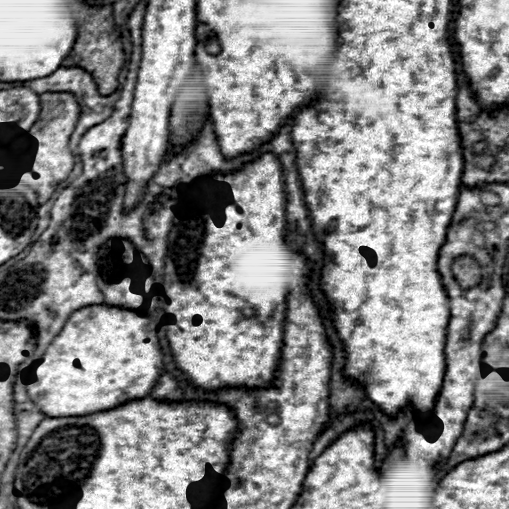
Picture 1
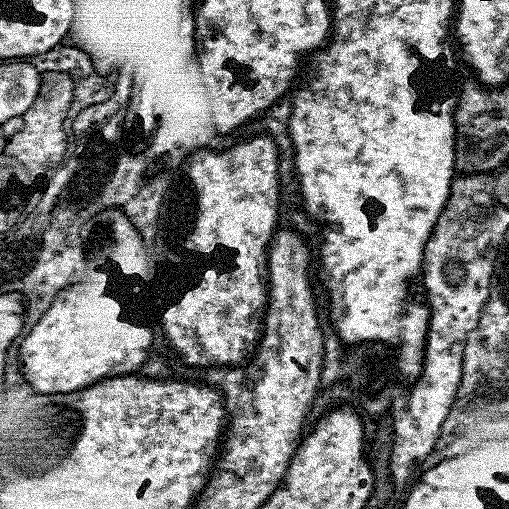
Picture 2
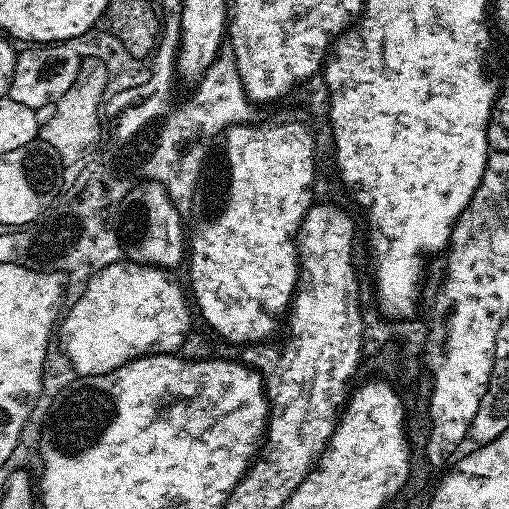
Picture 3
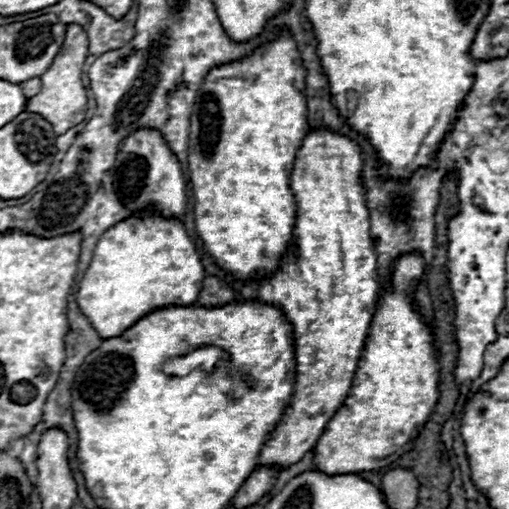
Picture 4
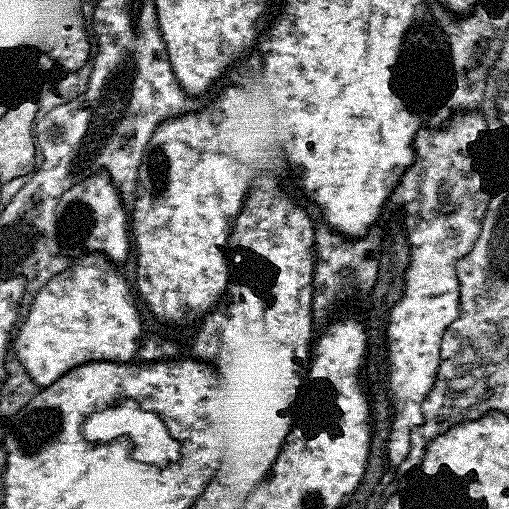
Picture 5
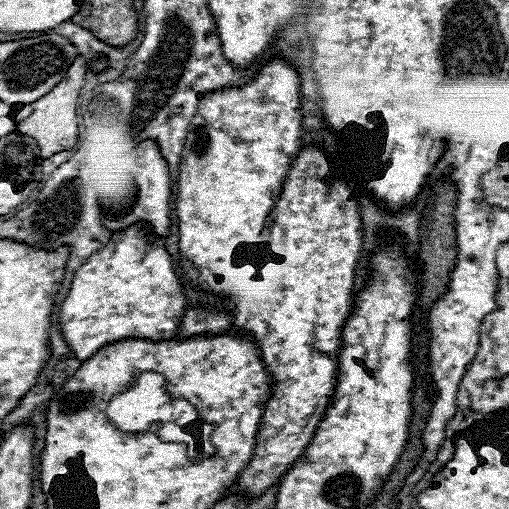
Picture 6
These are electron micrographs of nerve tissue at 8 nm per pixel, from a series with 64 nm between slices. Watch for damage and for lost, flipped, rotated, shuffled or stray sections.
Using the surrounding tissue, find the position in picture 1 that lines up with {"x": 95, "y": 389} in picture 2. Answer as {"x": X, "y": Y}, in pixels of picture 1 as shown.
{"x": 112, "y": 407}

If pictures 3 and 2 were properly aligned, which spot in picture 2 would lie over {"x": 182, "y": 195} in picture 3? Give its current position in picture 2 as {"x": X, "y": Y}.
{"x": 147, "y": 210}

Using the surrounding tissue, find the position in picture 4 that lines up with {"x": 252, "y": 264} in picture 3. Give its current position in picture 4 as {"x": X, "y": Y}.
{"x": 256, "y": 211}

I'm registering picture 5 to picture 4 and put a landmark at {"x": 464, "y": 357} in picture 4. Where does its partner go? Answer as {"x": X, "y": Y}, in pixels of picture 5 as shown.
{"x": 392, "y": 438}

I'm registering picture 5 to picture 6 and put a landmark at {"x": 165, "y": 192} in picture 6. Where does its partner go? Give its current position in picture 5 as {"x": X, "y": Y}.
{"x": 123, "y": 211}

